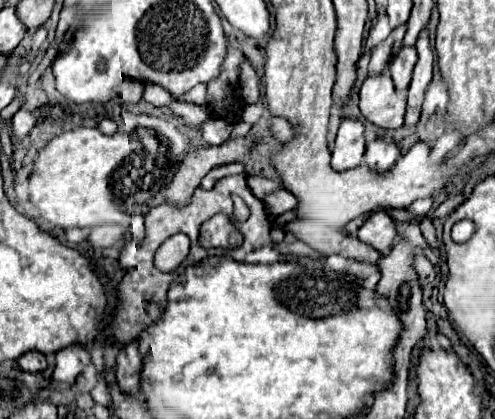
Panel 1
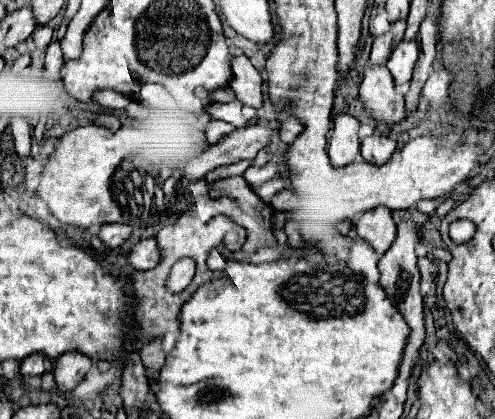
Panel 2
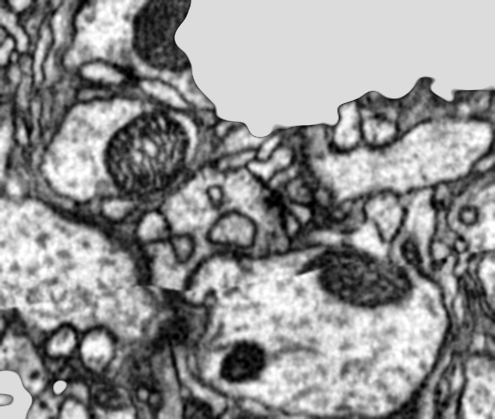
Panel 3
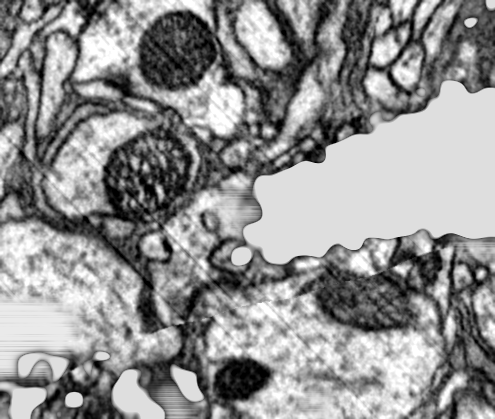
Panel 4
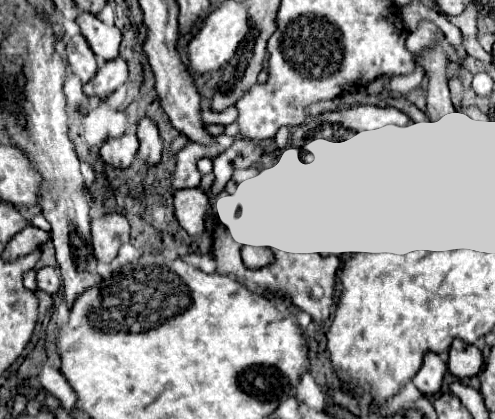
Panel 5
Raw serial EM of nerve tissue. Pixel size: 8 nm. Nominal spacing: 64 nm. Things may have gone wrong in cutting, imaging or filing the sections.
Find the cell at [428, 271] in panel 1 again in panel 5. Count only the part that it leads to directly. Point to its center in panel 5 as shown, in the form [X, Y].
[47, 279]

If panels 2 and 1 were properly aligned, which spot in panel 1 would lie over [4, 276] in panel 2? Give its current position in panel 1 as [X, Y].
[1, 276]

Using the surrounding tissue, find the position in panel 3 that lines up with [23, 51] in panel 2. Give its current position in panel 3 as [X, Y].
[13, 29]

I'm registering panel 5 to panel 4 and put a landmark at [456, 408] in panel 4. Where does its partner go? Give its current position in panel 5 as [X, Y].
[57, 411]

